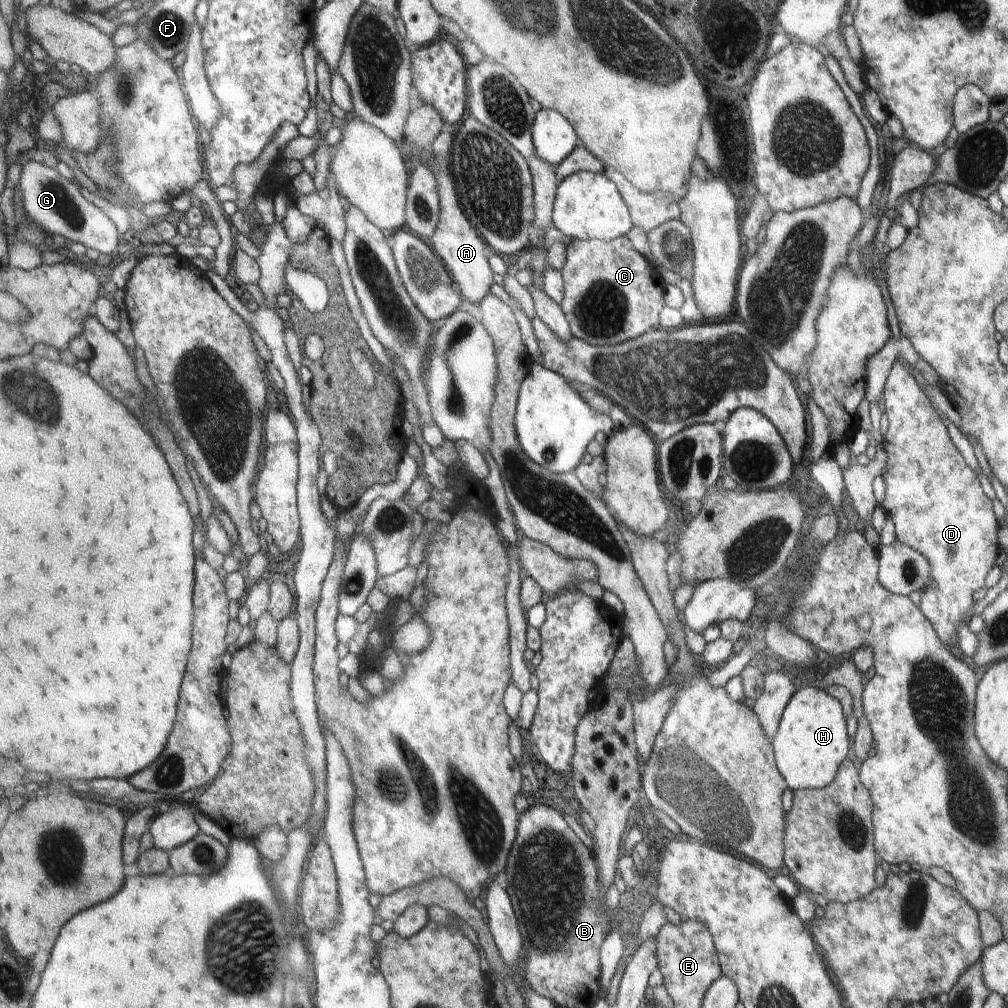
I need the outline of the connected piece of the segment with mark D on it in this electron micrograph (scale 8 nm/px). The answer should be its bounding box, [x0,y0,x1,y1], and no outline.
[879,359,1001,648]

